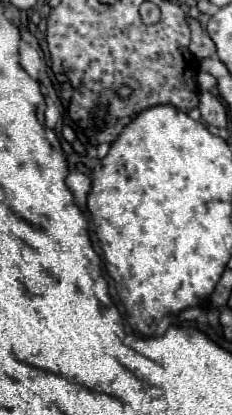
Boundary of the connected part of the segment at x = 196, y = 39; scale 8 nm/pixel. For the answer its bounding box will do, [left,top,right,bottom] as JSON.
[187,19,215,59]

